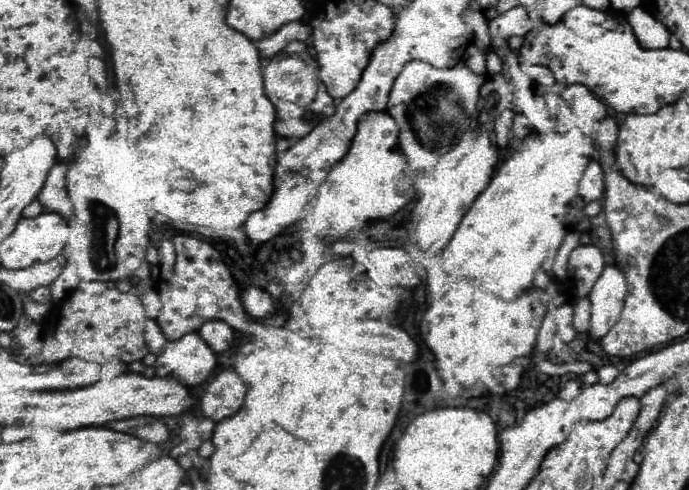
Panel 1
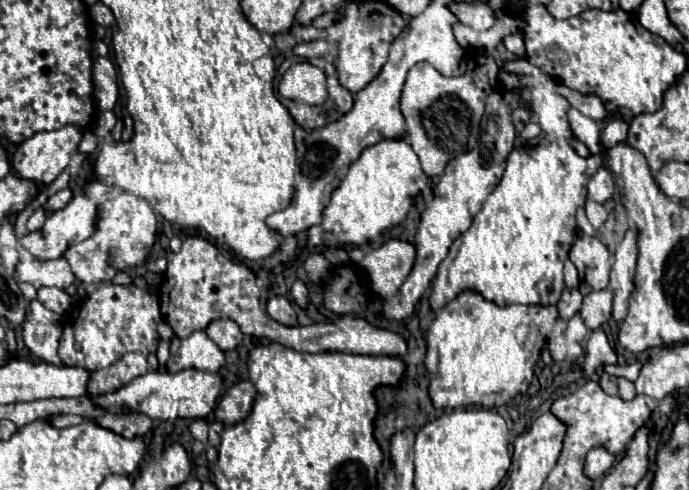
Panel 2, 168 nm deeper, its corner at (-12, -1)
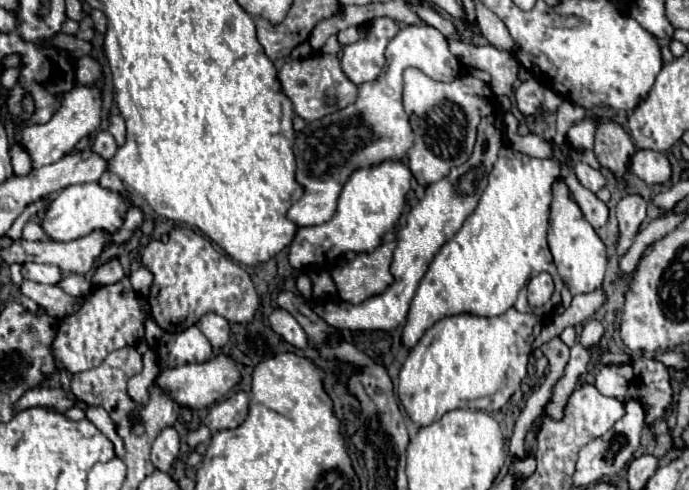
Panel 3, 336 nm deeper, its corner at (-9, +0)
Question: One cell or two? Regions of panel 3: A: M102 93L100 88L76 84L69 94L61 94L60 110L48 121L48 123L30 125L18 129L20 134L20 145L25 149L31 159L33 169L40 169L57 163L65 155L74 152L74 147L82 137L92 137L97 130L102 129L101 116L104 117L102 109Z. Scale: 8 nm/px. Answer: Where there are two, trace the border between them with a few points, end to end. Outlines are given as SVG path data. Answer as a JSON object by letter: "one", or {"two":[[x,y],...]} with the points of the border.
{"A":"one"}

